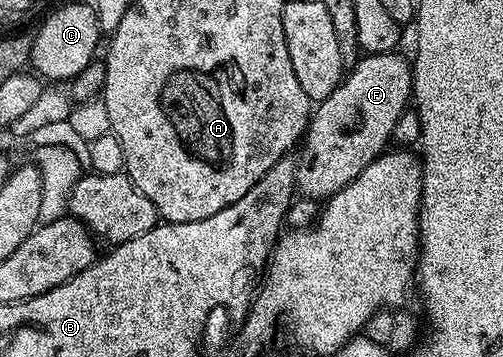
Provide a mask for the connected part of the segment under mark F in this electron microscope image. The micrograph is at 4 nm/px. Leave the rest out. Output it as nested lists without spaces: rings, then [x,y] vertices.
[[[400,52],[390,54],[364,54],[356,65],[345,73],[344,79],[313,109],[306,135],[302,140],[304,152],[296,165],[296,188],[303,197],[327,200],[346,188],[373,160],[389,149],[396,133],[398,116],[409,109],[412,102],[412,63]]]

